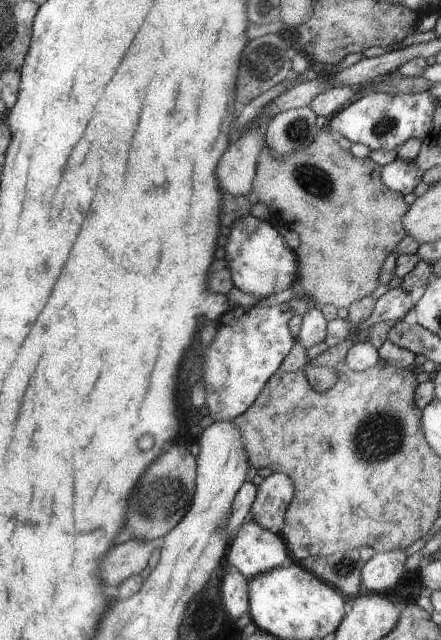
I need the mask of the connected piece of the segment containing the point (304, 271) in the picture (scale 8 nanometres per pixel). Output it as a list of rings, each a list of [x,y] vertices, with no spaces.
[[[320,131],[311,145],[299,148],[296,152],[281,158],[280,160],[271,155],[270,150],[265,149],[262,155],[258,157],[257,176],[254,179],[254,188],[252,189],[259,197],[259,202],[265,203],[272,217],[275,217],[283,226],[290,227],[299,236],[299,245],[294,249],[298,256],[298,275],[297,280],[299,287],[303,289],[303,293],[310,296],[318,305],[322,307],[324,304],[334,305],[337,309],[341,307],[348,308],[351,304],[373,295],[377,291],[379,284],[379,271],[383,267],[383,261],[387,259],[387,251],[393,251],[395,245],[399,245],[406,237],[405,215],[410,209],[410,205],[405,203],[403,194],[398,194],[395,190],[388,187],[382,178],[382,167],[373,162],[370,158],[356,158],[349,150],[343,150],[339,146],[337,137],[331,131]]]

